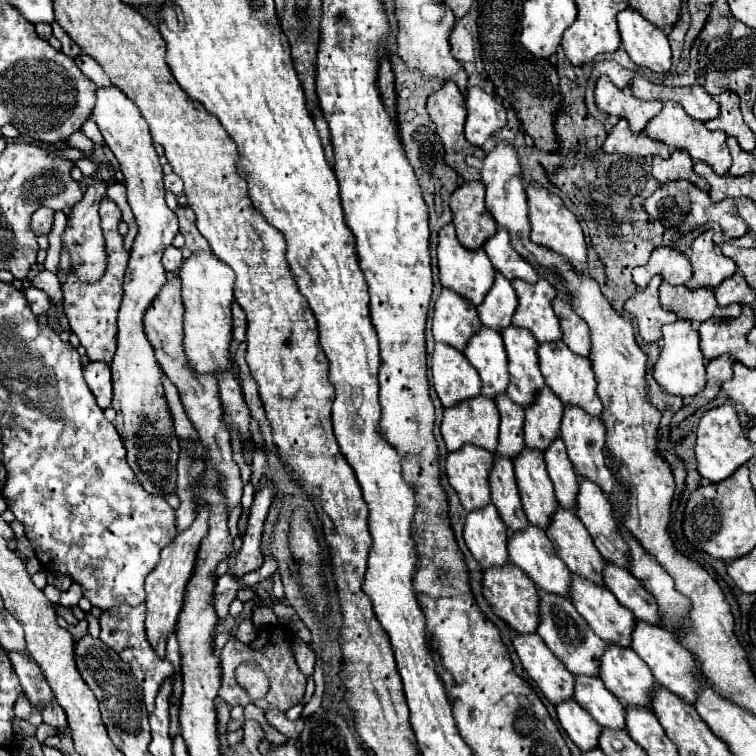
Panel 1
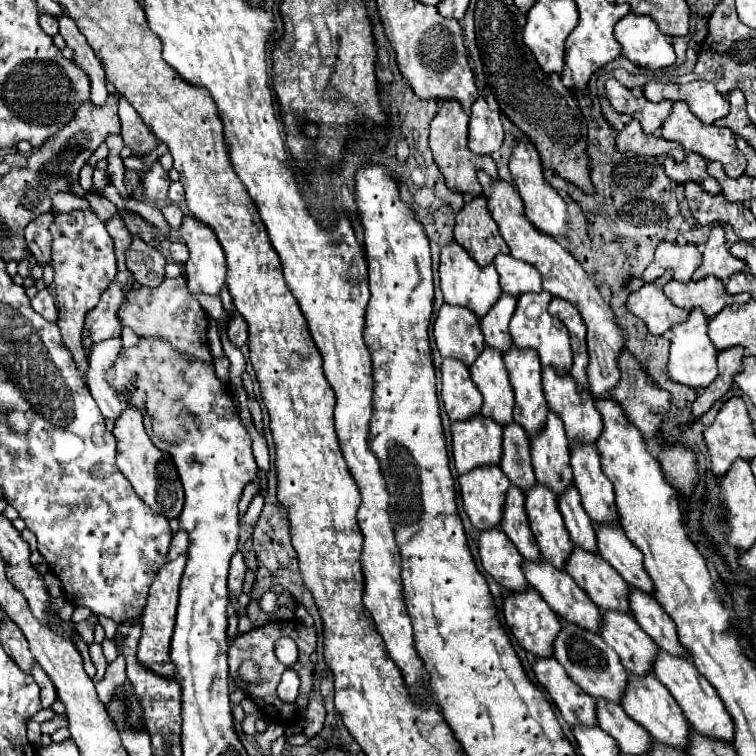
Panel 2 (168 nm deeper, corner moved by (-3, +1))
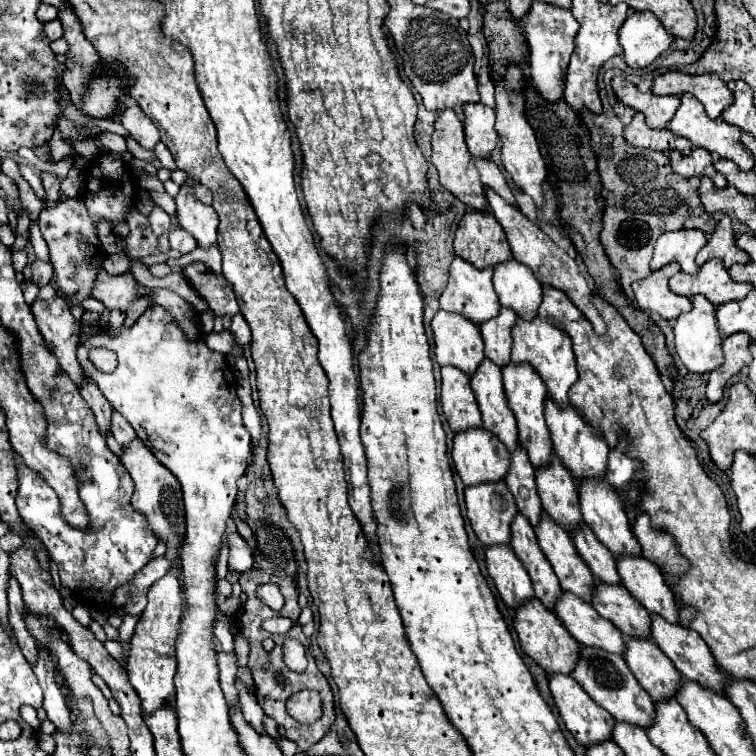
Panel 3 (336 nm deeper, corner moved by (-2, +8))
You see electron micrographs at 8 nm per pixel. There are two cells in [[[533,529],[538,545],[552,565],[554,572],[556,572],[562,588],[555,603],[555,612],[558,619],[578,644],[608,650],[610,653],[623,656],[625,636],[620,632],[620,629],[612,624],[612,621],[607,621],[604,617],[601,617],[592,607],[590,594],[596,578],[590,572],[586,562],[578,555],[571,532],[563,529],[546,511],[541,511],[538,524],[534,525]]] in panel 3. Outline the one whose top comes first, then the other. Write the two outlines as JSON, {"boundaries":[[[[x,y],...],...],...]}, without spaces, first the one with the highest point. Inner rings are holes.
{"boundaries":[[[[541,511],[538,524],[533,529],[540,549],[558,576],[561,588],[591,602],[590,594],[596,578],[578,555],[571,532],[563,529],[546,511]]],[[[562,589],[555,603],[555,612],[578,644],[623,656],[625,636],[612,621],[601,617],[591,602],[586,602],[575,593]]]]}

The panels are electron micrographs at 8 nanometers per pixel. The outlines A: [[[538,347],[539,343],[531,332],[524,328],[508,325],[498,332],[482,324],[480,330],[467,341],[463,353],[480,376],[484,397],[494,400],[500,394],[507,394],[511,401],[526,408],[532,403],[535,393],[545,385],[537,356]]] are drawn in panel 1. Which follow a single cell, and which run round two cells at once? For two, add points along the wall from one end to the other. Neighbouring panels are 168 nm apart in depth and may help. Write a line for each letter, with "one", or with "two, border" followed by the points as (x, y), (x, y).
A: two, border (501, 332), (500, 335), (504, 345), (508, 370), (506, 393)

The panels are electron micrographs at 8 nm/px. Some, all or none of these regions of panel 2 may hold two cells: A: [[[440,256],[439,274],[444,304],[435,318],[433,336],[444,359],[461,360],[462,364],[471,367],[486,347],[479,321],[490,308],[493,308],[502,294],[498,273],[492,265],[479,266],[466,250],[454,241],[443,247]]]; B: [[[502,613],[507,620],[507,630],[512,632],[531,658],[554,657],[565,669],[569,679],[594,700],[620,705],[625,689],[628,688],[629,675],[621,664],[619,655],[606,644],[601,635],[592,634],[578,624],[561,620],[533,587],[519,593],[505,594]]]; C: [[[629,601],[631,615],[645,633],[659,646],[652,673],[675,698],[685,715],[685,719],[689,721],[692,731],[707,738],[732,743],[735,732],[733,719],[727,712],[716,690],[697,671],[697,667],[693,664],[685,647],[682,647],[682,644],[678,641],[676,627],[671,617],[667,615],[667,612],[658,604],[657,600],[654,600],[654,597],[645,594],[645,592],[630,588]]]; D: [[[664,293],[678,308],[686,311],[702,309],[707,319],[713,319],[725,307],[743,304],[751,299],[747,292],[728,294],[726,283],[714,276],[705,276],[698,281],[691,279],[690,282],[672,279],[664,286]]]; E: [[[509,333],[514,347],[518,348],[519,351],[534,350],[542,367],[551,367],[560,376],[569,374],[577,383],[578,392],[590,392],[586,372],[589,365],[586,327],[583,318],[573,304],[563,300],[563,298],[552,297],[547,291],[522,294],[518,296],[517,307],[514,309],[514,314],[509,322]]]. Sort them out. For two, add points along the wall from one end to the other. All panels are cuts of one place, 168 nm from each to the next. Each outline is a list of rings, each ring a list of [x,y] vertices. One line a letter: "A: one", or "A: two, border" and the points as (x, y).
A: two, border (444, 303), (467, 307), (480, 318)
B: two, border (561, 620), (560, 630), (553, 641), (554, 656)
C: two, border (659, 649), (664, 649), (672, 655), (685, 656), (689, 659)
D: one
E: two, border (552, 297), (548, 302), (547, 310), (561, 322), (569, 336), (573, 354), (569, 373)

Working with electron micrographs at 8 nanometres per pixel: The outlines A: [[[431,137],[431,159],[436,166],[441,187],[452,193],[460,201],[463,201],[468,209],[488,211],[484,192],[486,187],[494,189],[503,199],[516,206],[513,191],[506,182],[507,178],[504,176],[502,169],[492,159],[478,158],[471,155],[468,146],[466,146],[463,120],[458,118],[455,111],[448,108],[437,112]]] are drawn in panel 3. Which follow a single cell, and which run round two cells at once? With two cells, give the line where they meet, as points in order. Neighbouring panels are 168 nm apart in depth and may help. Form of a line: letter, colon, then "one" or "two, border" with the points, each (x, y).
A: one

